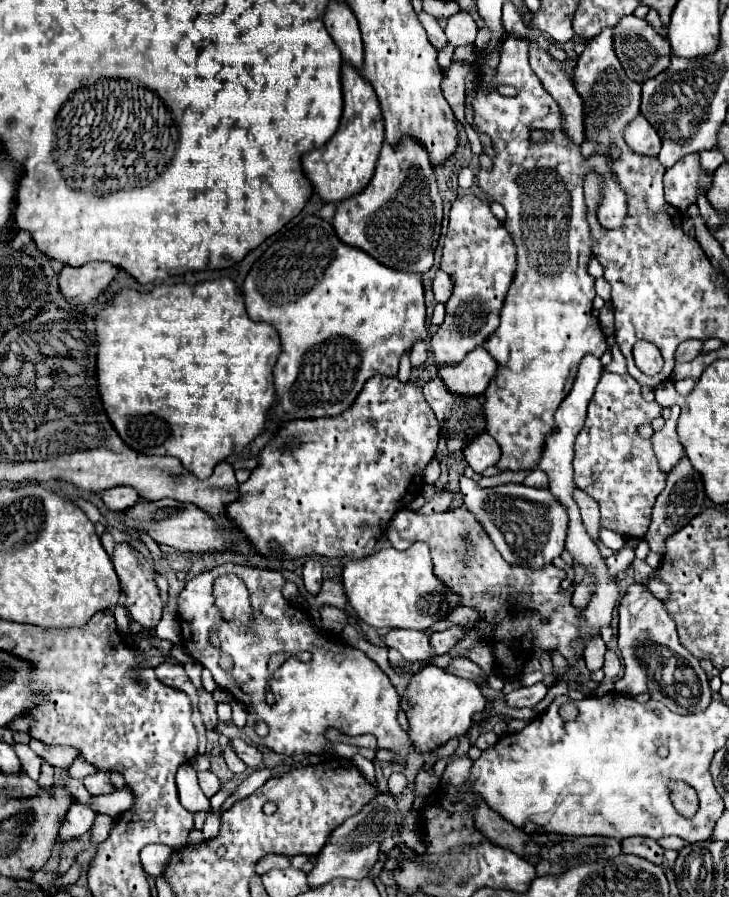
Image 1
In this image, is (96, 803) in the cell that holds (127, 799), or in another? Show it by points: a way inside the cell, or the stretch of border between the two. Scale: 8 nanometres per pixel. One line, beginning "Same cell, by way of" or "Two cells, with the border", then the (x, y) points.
Same cell, by way of (111, 803)

